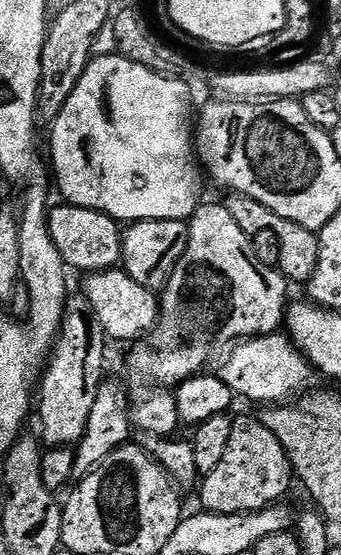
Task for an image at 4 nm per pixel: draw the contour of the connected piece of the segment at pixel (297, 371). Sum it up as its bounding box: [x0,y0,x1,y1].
[217,334,313,405]

